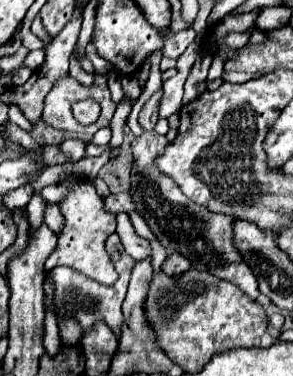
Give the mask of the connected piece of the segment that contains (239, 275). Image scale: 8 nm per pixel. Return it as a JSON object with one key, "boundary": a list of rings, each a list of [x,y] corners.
{"boundary":[[[161,90],[151,96],[151,100],[143,106],[139,114],[139,124],[143,128],[143,134],[137,136],[131,144],[133,148],[133,168],[131,168],[131,200],[135,204],[135,210],[145,218],[151,232],[157,236],[157,240],[167,248],[169,254],[177,252],[191,260],[193,268],[207,270],[215,274],[221,280],[227,280],[235,286],[239,286],[249,298],[257,298],[257,280],[251,268],[243,262],[239,252],[235,252],[235,246],[231,244],[231,224],[235,222],[231,216],[209,212],[207,208],[191,202],[181,188],[167,178],[167,174],[159,172],[155,166],[155,160],[161,152],[167,148],[167,138],[161,134],[155,134],[157,124],[157,106],[159,106]]]}

